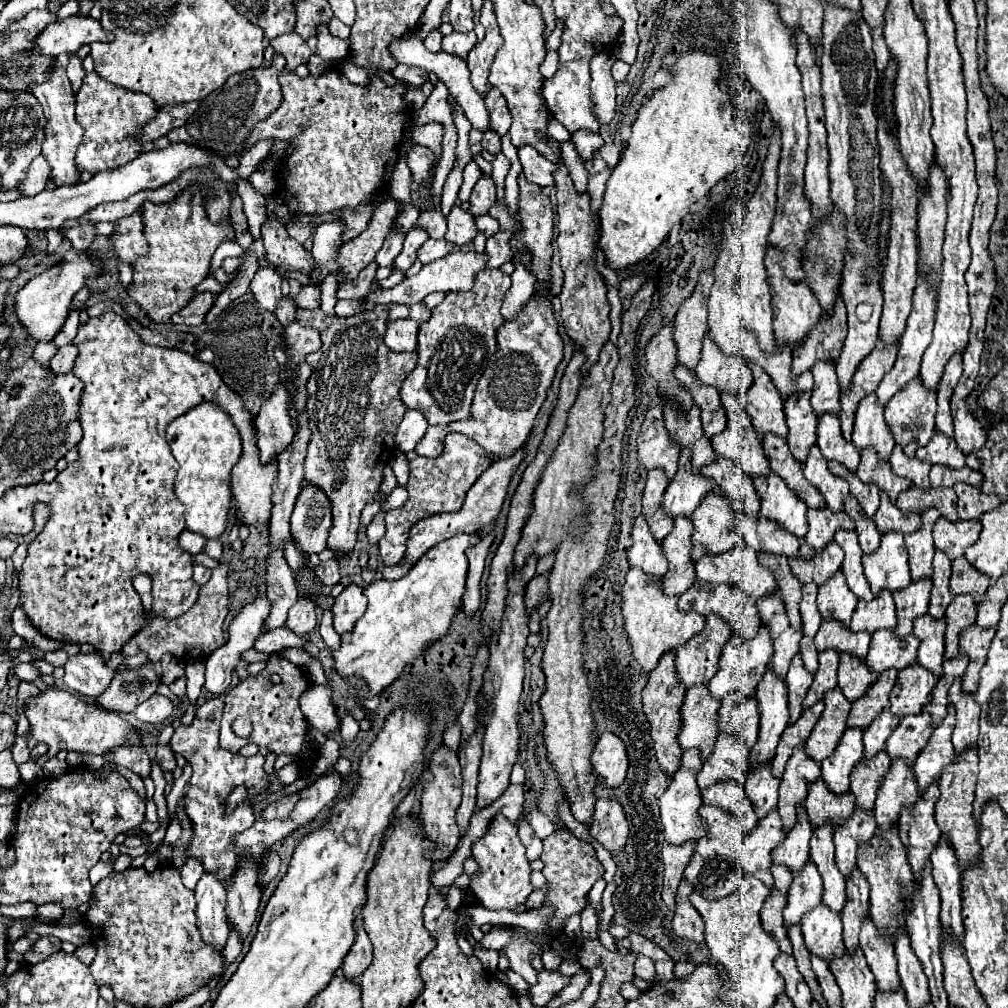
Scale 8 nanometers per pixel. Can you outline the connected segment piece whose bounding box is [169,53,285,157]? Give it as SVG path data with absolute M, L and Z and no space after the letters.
M275 53L269 67L255 67L255 69L247 69L243 73L231 75L221 85L221 89L215 89L211 95L207 95L201 101L201 107L187 121L187 125L197 123L207 129L207 131L203 131L201 139L191 137L185 131L185 127L177 127L177 129L169 131L169 141L187 139L185 143L209 147L215 153L219 153L221 157L227 153L241 153L241 139L245 139L245 135L249 135L249 131L257 125L257 121L265 119L265 115L271 115L281 103L281 85L277 81L277 77L283 71L283 67L285 67L285 57L281 53Z

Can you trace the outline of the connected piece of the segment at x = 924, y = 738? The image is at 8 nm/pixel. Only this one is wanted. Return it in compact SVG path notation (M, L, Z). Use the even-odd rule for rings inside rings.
M925 713L919 715L907 715L899 721L899 727L893 731L893 735L887 739L885 751L889 753L891 761L903 759L909 767L917 759L919 751L927 745L933 729L929 727L931 721Z

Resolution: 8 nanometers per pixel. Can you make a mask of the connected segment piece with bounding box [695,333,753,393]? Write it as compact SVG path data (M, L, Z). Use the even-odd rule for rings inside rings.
M709 333L703 343L703 355L697 365L695 375L707 387L715 387L719 393L745 393L753 385L751 369L745 365L741 355L721 355Z

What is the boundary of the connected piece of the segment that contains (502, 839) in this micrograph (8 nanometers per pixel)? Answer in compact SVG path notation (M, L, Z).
M497 814L491 819L485 835L471 845L471 853L479 865L479 871L471 875L469 887L487 909L515 909L515 905L527 901L527 895L533 891L529 883L531 867L525 859L525 847L517 839L517 825Z

